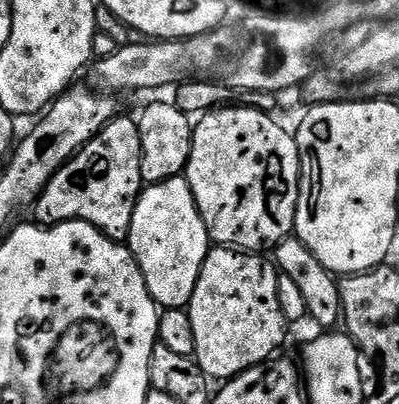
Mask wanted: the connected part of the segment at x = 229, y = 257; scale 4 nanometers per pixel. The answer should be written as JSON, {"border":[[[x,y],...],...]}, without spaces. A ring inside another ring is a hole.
{"border":[[[220,245],[214,246],[205,258],[195,293],[187,308],[191,317],[191,329],[195,332],[195,349],[193,355],[197,364],[210,380],[228,381],[241,375],[247,369],[257,367],[278,354],[277,346],[285,339],[287,320],[283,309],[279,309],[277,276],[279,274],[272,262],[264,263],[257,253],[246,253],[240,249],[230,249]]]}

